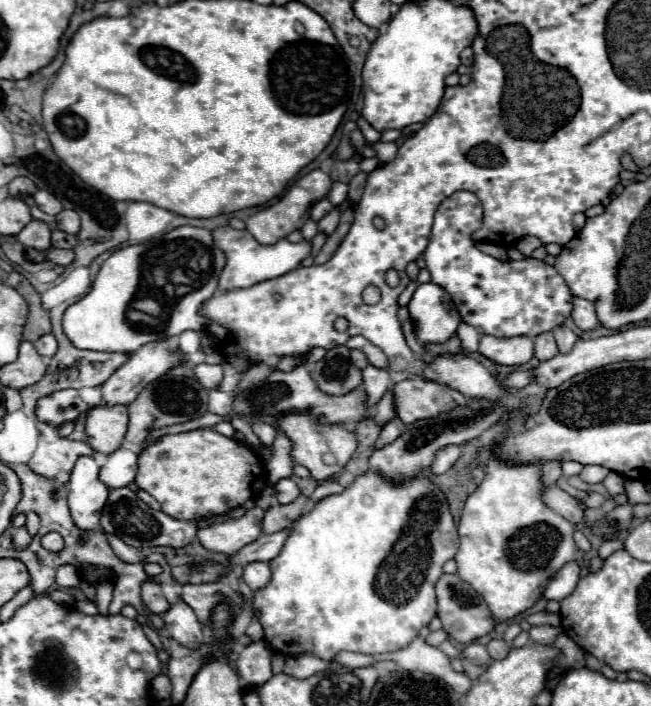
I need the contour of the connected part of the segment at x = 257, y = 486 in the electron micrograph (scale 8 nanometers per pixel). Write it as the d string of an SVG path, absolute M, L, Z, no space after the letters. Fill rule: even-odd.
M195 429L185 433L167 433L149 443L139 453L139 471L135 483L161 503L161 511L173 519L203 519L203 515L225 515L227 511L243 505L249 499L257 499L267 481L267 469L263 457L247 443L225 437L213 429Z

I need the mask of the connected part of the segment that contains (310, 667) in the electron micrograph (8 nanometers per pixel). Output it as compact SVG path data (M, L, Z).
M301 655L301 657L287 657L287 663L283 667L285 675L291 675L295 679L307 679L313 673L325 671L329 667L327 661L321 661L311 655Z

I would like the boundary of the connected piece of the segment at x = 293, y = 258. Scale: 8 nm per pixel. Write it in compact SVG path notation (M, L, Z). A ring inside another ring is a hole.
M229 225L217 227L213 231L213 239L215 239L215 245L219 249L223 249L225 255L227 255L227 265L225 265L221 277L219 277L219 291L221 293L227 293L227 291L233 291L233 289L251 287L251 285L257 285L257 283L287 275L289 271L297 269L299 263L305 257L309 257L309 251L311 251L311 243L309 241L289 243L287 239L281 239L275 245L261 245L261 243L257 243L253 239L251 233L237 231L237 229L229 227Z

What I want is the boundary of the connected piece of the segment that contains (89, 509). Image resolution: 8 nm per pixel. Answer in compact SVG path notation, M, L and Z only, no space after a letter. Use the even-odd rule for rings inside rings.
M79 457L69 479L69 509L73 523L91 531L99 527L99 515L103 511L103 503L107 501L107 487L99 481L99 467L93 457Z

